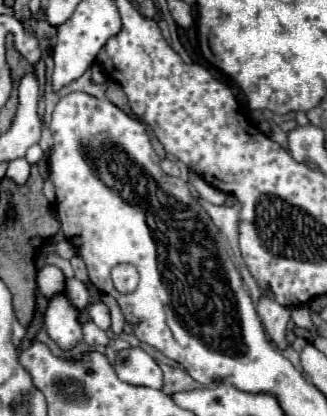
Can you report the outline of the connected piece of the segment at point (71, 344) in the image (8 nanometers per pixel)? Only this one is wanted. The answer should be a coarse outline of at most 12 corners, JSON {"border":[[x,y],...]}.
{"border":[[53,296],[43,316],[61,350],[83,340],[79,310],[67,296]]}

